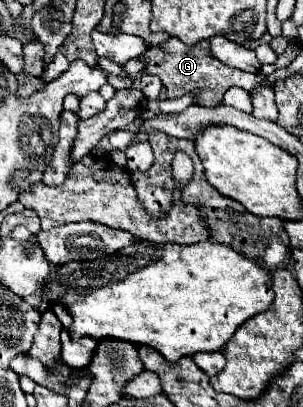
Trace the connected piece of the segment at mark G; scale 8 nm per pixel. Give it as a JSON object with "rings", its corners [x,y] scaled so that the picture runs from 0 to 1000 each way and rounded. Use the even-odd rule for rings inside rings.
{"rings":[[[561,91],[554,111],[521,111],[502,115],[482,135],[462,140],[475,155],[475,174],[521,184],[528,199],[541,204],[548,233],[607,233],[607,229],[640,229],[640,248],[647,258],[686,258],[686,263],[713,263],[733,253],[739,229],[759,214],[799,214],[818,229],[858,204],[851,184],[838,179],[812,179],[812,174],[785,174],[772,165],[746,165],[733,150],[719,150],[700,125],[693,125],[693,106],[667,101],[647,111],[614,111],[574,91]]]}

